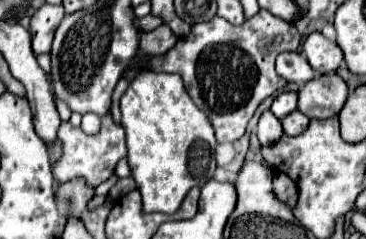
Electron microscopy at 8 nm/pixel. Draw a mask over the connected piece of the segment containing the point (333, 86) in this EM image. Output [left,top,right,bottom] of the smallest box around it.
[298,73,348,119]

